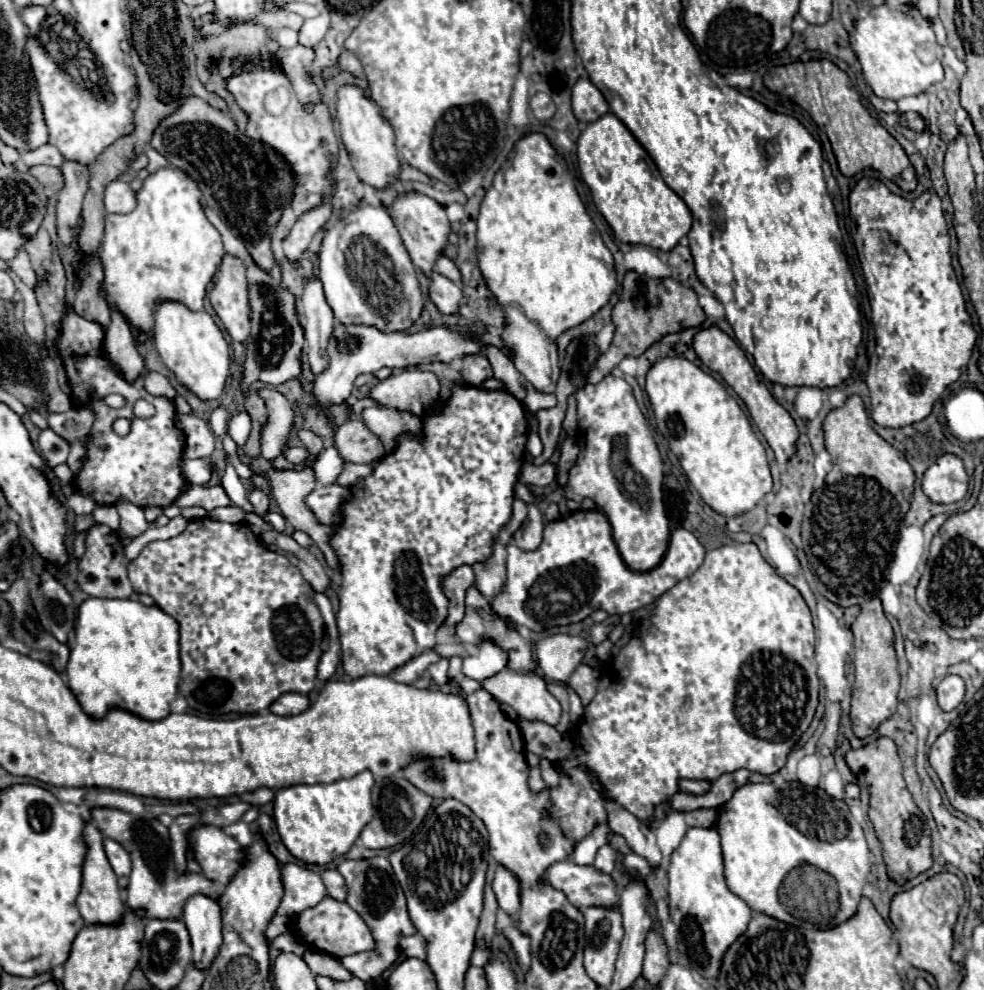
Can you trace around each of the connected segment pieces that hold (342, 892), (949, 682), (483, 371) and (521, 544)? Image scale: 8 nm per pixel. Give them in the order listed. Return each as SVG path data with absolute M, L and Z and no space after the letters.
M325 869L321 873L321 879L327 887L327 893L333 897L333 899L339 899L339 901L345 901L345 895L347 895L347 887L343 883L343 877L339 875L337 869Z
M947 675L939 685L937 685L937 703L943 711L953 711L965 695L965 683L959 675Z
M465 355L461 361L463 361L461 377L467 385L477 385L479 387L483 381L493 377L491 363L487 361L485 355Z
M529 503L529 517L523 527L515 533L515 545L523 551L535 551L543 537L543 517L535 503Z

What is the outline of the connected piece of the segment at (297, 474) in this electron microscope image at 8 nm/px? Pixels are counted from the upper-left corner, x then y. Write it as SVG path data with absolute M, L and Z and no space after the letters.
M303 467L303 469L299 469L299 471L295 471L295 469L293 469L293 471L277 471L277 469L271 469L271 471L267 471L267 481L269 481L269 485L271 485L271 495L273 495L273 499L277 501L277 505L279 505L279 509L281 509L283 517L285 517L287 521L291 521L291 525L293 525L295 529L307 533L307 535L315 541L315 545L321 549L321 553L325 555L327 565L329 565L333 571L337 571L337 569L339 569L339 563L337 563L335 553L333 553L331 547L329 547L329 537L333 535L335 527L331 527L331 525L323 527L323 525L315 523L315 517L311 515L311 511L307 511L307 507L305 507L305 503L303 503L305 495L309 495L309 493L315 489L315 473L313 473L313 469L311 469L311 467Z

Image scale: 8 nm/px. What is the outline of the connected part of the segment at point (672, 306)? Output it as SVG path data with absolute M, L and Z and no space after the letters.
M629 271L623 279L623 291L619 295L617 305L613 307L613 323L617 327L615 331L615 339L611 343L609 353L603 353L597 363L591 367L591 371L587 373L587 383L599 383L605 375L611 373L611 369L615 365L619 365L621 359L625 359L627 355L631 357L639 357L643 353L627 353L629 343L633 345L633 337L629 339L627 335L631 331L637 331L637 347L639 349L647 349L651 347L655 341L659 341L663 335L669 333L677 333L681 329L689 329L689 327L697 327L705 321L705 313L697 303L697 295L693 289L683 287L681 283L673 281L673 279L649 279L645 275L639 275L635 271Z

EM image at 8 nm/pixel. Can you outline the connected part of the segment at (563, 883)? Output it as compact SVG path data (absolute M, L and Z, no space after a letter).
M573 861L553 863L541 877L541 883L547 883L567 895L575 907L615 907L617 889L609 875L599 873L595 867L579 867Z

